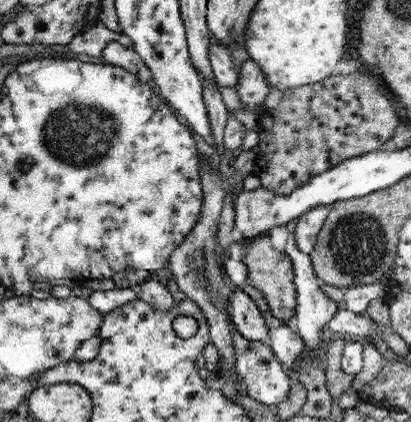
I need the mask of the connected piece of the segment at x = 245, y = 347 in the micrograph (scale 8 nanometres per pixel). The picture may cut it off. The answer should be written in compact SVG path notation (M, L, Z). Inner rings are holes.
M233 329L233 345L236 347L236 368L241 383L247 389L247 395L252 399L266 405L276 405L280 401L285 401L286 395L290 389L290 377L282 369L277 355L274 355L273 349L265 341L250 341L241 331Z

